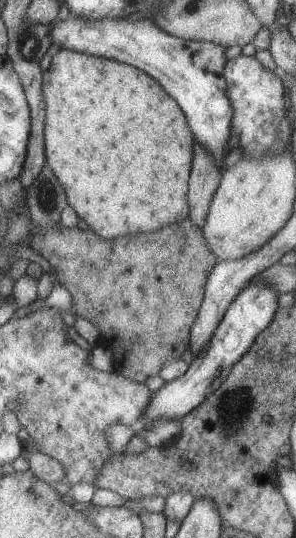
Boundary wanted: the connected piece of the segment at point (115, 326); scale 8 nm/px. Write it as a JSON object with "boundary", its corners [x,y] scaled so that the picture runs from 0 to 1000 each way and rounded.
{"boundary":[[[639,401],[611,413],[588,413],[527,429],[459,437],[416,437],[378,442],[375,446],[345,444],[301,426],[284,429],[257,420],[216,422],[203,413],[159,429],[132,426],[108,413],[108,435],[101,437],[98,459],[118,468],[135,468],[135,474],[159,483],[172,498],[196,506],[196,524],[203,532],[216,533],[243,550],[247,584],[270,586],[274,591],[294,593],[314,600],[314,606],[328,608],[334,615],[331,641],[351,643],[355,649],[372,651],[378,656],[382,691],[395,691],[419,701],[436,701],[463,712],[486,712],[503,697],[530,697],[534,688],[557,671],[605,664],[611,656],[635,647],[635,639],[642,638],[639,615],[679,569],[682,554],[689,552],[696,517],[713,506],[713,500],[733,491],[733,480],[703,463],[689,439],[682,437],[682,428],[652,416]]]}

